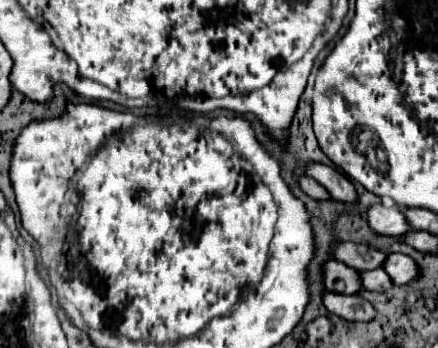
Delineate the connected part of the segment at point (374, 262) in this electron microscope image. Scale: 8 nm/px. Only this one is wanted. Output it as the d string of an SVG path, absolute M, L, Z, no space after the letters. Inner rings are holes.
M340 241L334 249L334 255L338 261L346 263L356 271L372 271L382 267L382 263L386 261L386 253L366 245L356 245L350 241Z

